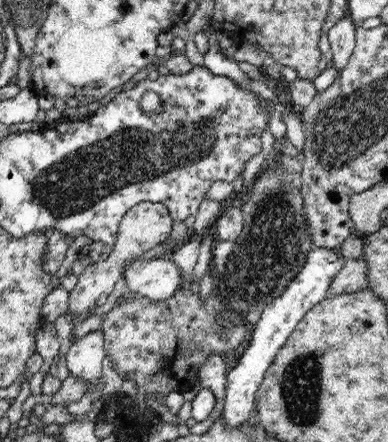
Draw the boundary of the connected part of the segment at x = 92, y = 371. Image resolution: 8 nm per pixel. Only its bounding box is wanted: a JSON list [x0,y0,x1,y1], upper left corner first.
[65,330,104,391]

